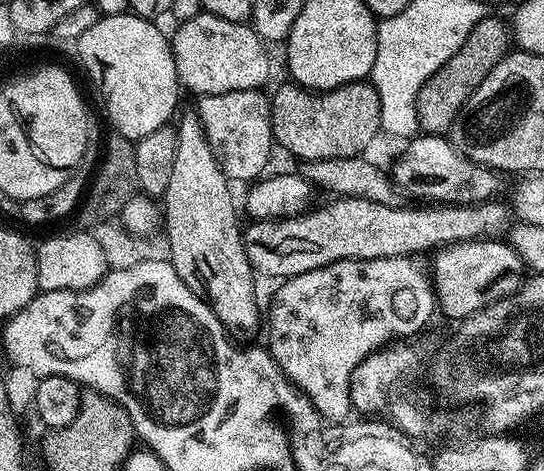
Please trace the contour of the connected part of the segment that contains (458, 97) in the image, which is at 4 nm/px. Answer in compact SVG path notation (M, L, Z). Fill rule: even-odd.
M487 16L471 28L471 36L463 40L459 52L447 60L438 68L430 78L425 81L423 88L419 88L417 97L417 124L424 133L445 136L452 131L453 122L459 116L459 112L467 104L467 100L487 80L487 72L495 68L504 60L505 55L511 50L511 30L508 25L505 26L499 19L493 16Z

